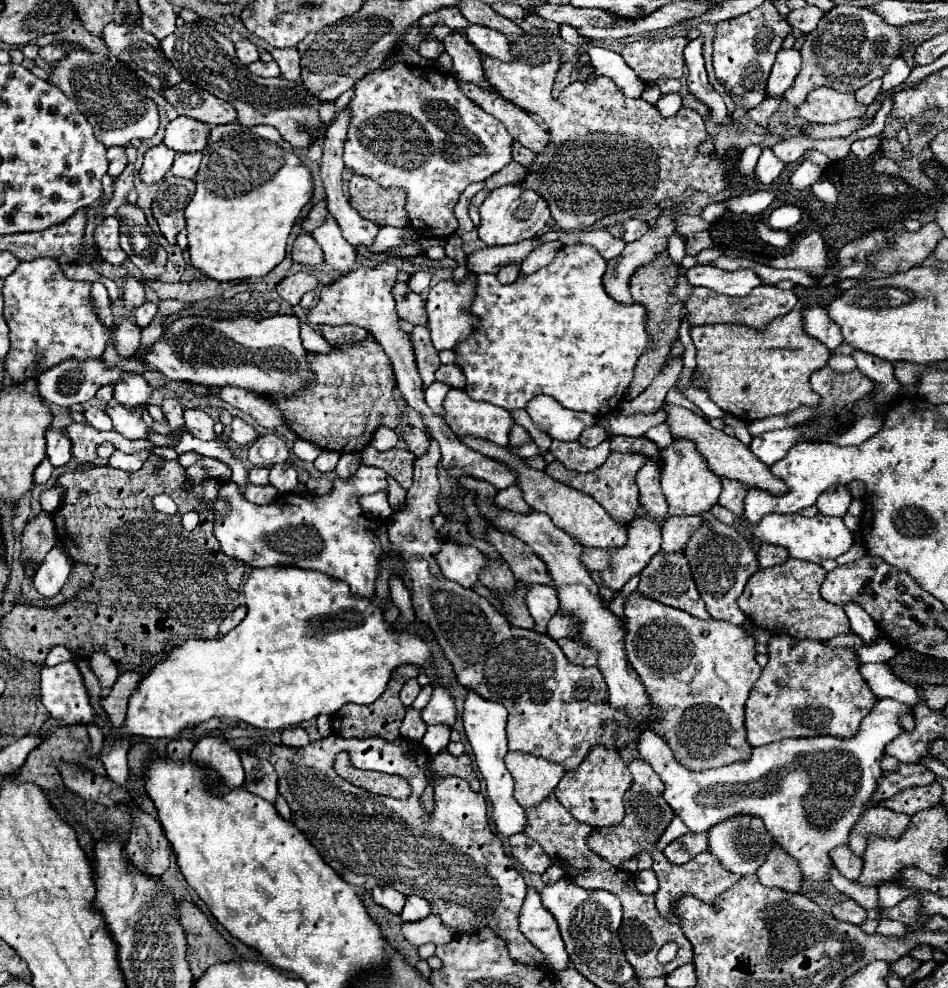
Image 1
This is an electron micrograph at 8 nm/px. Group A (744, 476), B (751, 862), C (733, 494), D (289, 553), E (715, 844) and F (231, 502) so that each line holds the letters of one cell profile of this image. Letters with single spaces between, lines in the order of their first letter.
A
B E
C
D F

